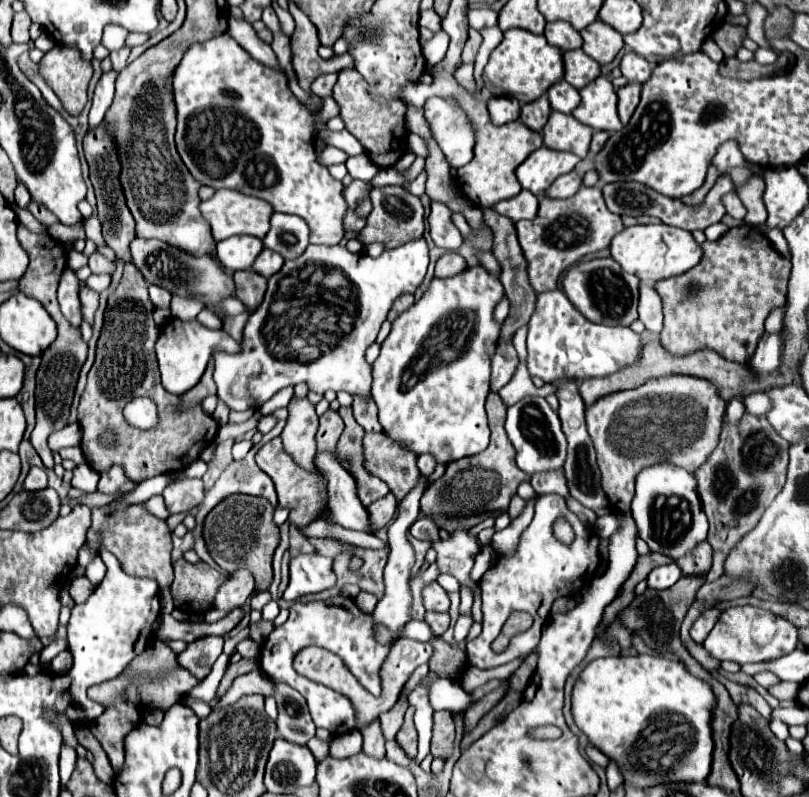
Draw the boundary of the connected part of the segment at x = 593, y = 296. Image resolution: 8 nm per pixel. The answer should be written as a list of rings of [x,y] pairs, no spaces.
[[[611,257],[609,259],[591,259],[581,261],[565,273],[563,291],[573,303],[573,307],[589,321],[601,325],[621,325],[629,327],[637,319],[637,301],[639,301],[639,279],[631,273],[625,273]]]

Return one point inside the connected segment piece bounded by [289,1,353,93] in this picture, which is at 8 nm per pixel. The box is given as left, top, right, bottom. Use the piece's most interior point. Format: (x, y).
(304, 43)

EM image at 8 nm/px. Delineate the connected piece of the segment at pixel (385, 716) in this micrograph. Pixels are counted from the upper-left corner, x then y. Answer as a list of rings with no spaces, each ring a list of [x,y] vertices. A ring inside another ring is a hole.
[[[401,697],[401,699],[395,703],[393,709],[389,709],[389,711],[385,711],[385,713],[379,715],[379,721],[381,721],[381,727],[383,727],[385,739],[395,739],[397,731],[399,731],[401,725],[403,725],[403,715],[405,715],[407,707],[409,707],[407,697]]]

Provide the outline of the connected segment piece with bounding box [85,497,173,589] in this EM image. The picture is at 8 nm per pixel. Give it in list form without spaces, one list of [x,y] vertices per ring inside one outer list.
[[[115,499],[105,507],[91,509],[91,527],[87,531],[85,545],[95,553],[101,545],[107,551],[121,551],[121,567],[131,577],[151,577],[163,589],[173,581],[173,567],[171,567],[171,531],[167,523],[149,517],[149,511],[139,505],[127,505],[123,499]]]

